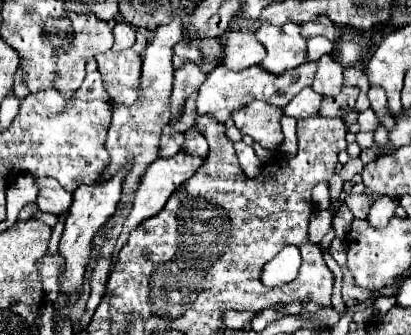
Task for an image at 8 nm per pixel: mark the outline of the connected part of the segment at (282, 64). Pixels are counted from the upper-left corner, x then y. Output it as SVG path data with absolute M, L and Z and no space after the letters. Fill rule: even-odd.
M263 22L261 28L255 32L255 36L267 50L265 60L259 64L265 72L281 76L281 72L303 64L307 44L297 24L287 22L283 26L273 26Z

